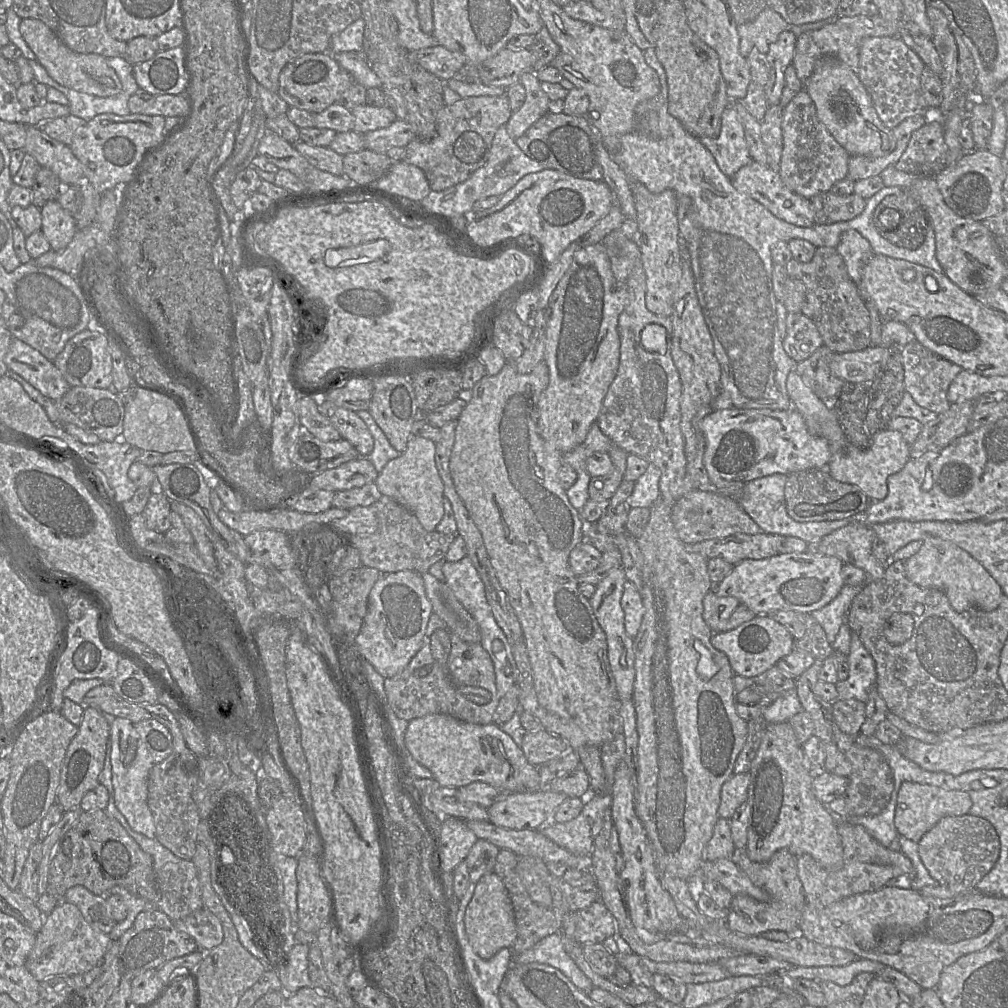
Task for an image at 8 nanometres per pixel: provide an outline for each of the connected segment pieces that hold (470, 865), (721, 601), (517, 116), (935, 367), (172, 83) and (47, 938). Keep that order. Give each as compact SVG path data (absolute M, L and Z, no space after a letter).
M478 839L465 859L470 882L476 884L483 876L494 873L500 849L487 840Z
M715 591L708 592L703 599L703 618L713 633L724 631L727 620L739 606L738 599L720 597Z
M529 71L521 75L519 83L525 89L525 100L522 106L511 113L505 127L511 139L522 136L527 129L548 112L550 99L540 87L535 72Z
M913 340L901 348L901 360L904 371L904 389L921 407L935 413L947 411L951 403L947 399L947 392L951 382L963 369L928 350L917 340Z
M183 48L157 52L147 61L133 65L133 76L139 87L151 94L181 94L186 75L182 66Z
M60 901L54 910L44 917L44 924L36 935L34 947L25 966L39 982L53 975L83 973L102 961L110 944L109 935L94 929L76 905Z

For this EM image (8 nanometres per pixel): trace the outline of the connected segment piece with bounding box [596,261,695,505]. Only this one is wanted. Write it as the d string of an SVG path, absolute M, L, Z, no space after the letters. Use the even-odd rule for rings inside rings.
M641 261L631 270L626 281L627 305L618 318L620 336L620 361L617 375L603 400L596 423L601 431L628 454L635 454L661 470L659 481L660 495L668 505L674 505L681 497L695 490L695 482L687 472L684 451L684 437L681 431L680 397L682 384L672 359L673 322L670 317L662 317L650 312L646 307L646 274ZM650 324L657 324L667 331L668 347L665 354L650 353L640 343L642 330Z

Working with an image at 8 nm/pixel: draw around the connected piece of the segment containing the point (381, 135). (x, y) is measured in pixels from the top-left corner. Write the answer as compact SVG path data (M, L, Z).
M398 119L386 128L367 132L363 136L365 149L381 154L386 154L392 147L406 147L416 138L412 127Z

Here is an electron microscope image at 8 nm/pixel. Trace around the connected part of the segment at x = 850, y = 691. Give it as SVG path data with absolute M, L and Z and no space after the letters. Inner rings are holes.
M853 632L847 658L849 676L846 680L836 683L837 700L854 698L867 703L876 682L875 662L858 635Z

